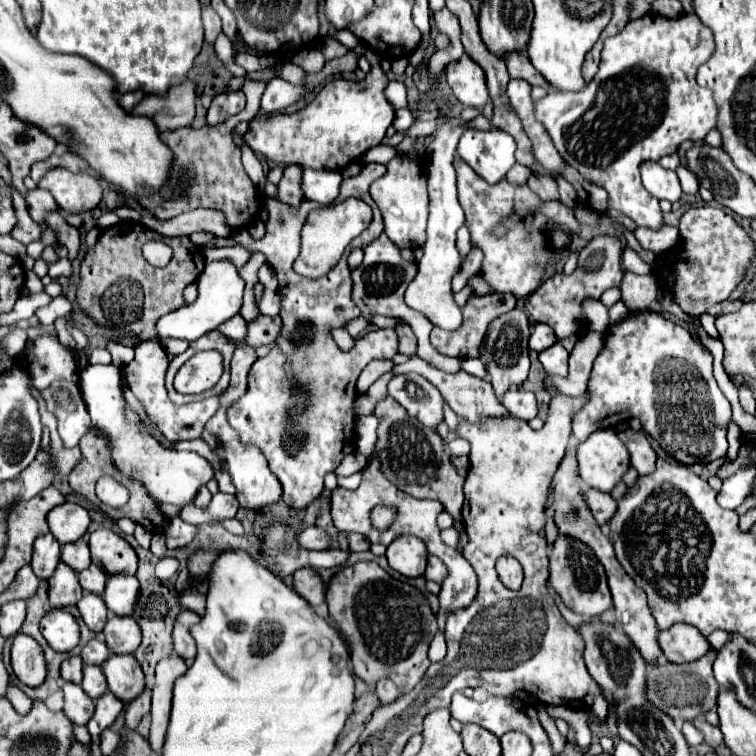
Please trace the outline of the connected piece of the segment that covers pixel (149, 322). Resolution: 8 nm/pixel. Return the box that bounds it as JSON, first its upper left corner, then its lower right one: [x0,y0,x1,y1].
[77,221,203,341]

